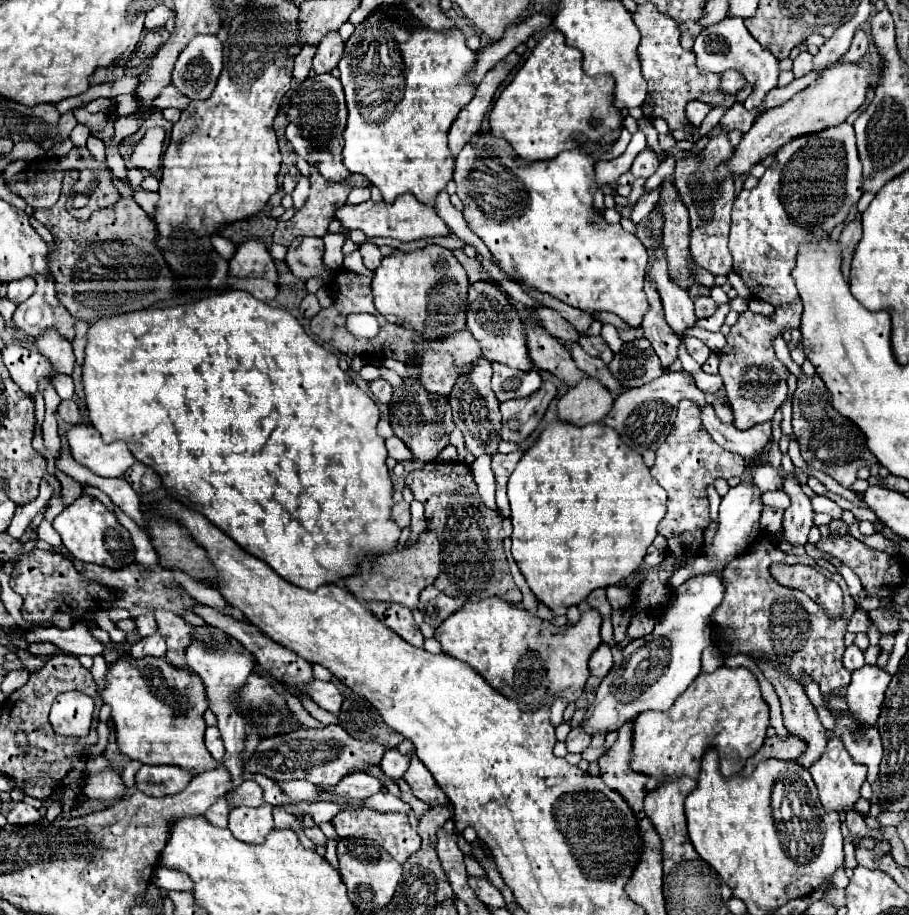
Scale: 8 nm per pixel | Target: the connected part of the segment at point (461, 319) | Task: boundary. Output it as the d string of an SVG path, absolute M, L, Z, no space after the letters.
M441 245L415 251L393 249L381 259L371 283L377 311L397 325L407 325L423 337L443 337L453 329L465 329L469 279L455 253Z

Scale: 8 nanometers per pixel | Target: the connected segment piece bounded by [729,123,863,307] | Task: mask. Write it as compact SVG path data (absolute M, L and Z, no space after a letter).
M841 123L817 133L801 135L787 141L777 153L771 167L759 179L757 187L751 191L741 191L733 205L733 223L729 235L729 251L733 255L733 271L751 287L753 297L767 301L775 307L783 307L799 299L791 271L797 263L797 249L809 237L825 237L833 231L837 223L843 223L851 207L863 195L861 191L861 161L857 157L853 125Z

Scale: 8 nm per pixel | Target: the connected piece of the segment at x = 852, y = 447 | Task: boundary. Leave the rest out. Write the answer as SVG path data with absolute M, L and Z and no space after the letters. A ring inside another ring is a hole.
M801 373L797 379L797 391L793 395L793 433L797 437L805 463L827 473L847 489L851 489L853 483L857 481L857 471L861 467L877 465L877 457L867 449L865 435L861 433L861 429L833 409L831 393L827 391L819 375L809 377ZM815 449L831 449L831 451L819 453L815 457Z

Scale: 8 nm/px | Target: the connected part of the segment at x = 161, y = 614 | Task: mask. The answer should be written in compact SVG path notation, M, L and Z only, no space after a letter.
M156 609L153 611L158 627L160 631L163 631L163 635L165 635L165 641L167 641L167 653L165 653L165 657L167 657L167 661L171 663L171 665L179 665L179 667L185 667L185 669L189 669L187 665L185 665L185 657L183 657L183 651L185 651L185 645L189 645L189 633L191 633L191 625L189 623L185 623L179 615L175 615L175 613L171 613L171 611L165 611L165 609Z

